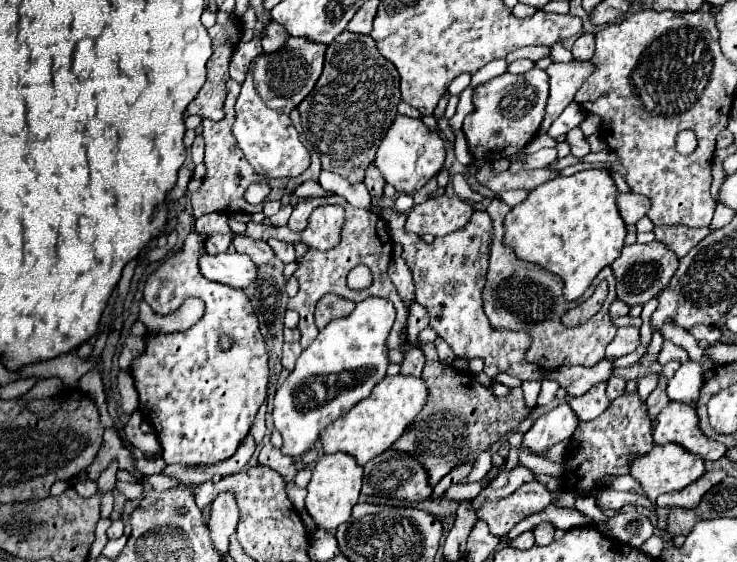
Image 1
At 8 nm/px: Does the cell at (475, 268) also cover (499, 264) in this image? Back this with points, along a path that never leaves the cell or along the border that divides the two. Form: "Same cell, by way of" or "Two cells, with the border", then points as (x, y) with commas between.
Two cells, with the border (485, 212), (492, 219), (493, 228), (492, 241), (489, 247), (486, 283), (482, 290), (483, 309), (490, 321)

